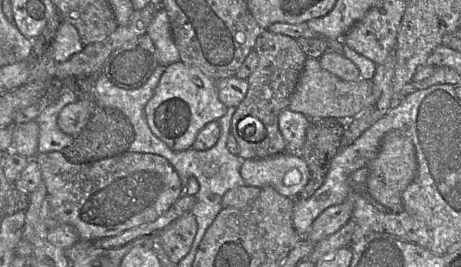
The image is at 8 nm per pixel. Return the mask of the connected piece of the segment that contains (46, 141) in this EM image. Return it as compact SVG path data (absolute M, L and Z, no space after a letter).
M72 92L64 93L54 104L41 110L35 119L39 126L38 153L62 151L70 145L77 136L61 131L58 126L58 116L67 104L78 101Z

